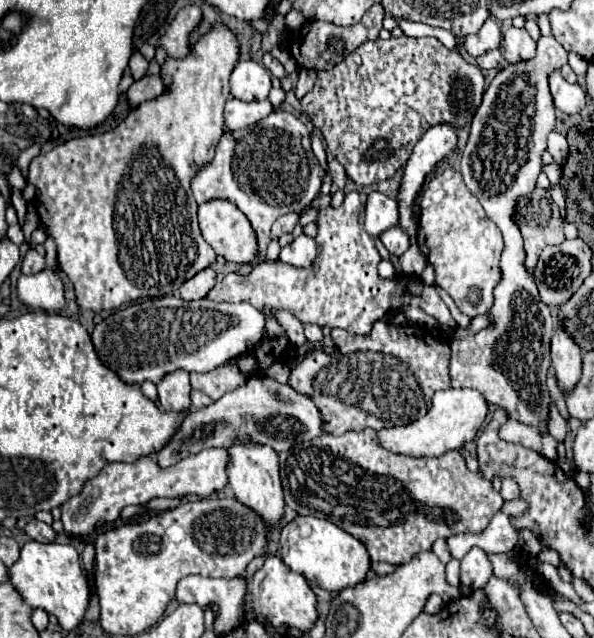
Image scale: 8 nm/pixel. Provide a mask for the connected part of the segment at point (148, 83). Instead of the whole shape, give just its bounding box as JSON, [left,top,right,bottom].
[127,74,165,110]

